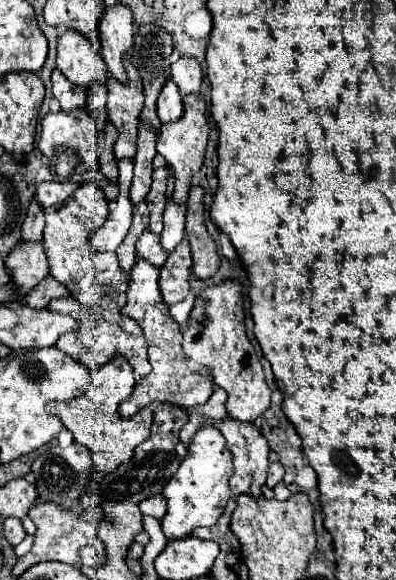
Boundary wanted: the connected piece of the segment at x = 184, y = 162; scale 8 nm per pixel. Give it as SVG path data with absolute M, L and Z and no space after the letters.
M201 96L185 98L183 104L185 104L183 118L175 124L163 124L161 126L161 134L157 136L157 152L161 156L165 156L165 160L175 170L175 178L177 178L177 182L175 182L175 200L179 200L179 204L187 206L189 190L191 190L191 178L193 178L193 174L199 172L199 168L203 166L203 160L205 160L207 132L211 130L211 124L209 124L209 118L207 118L207 106L205 106Z

